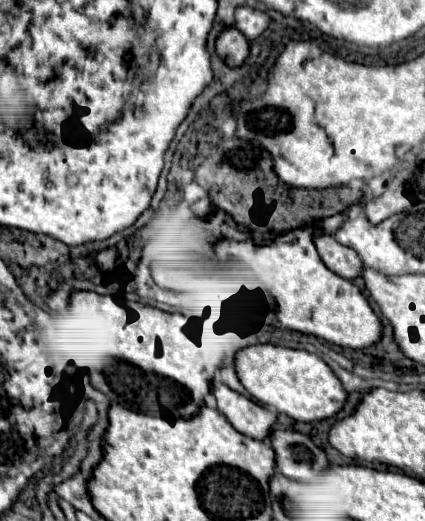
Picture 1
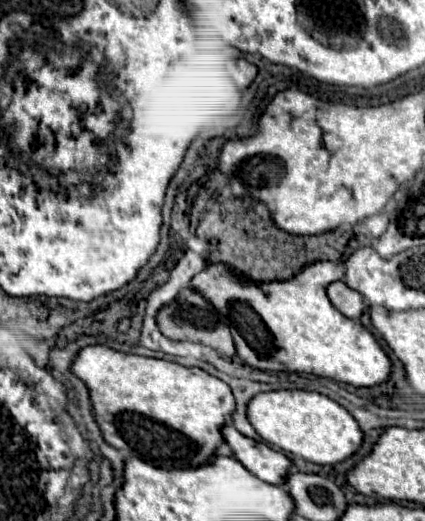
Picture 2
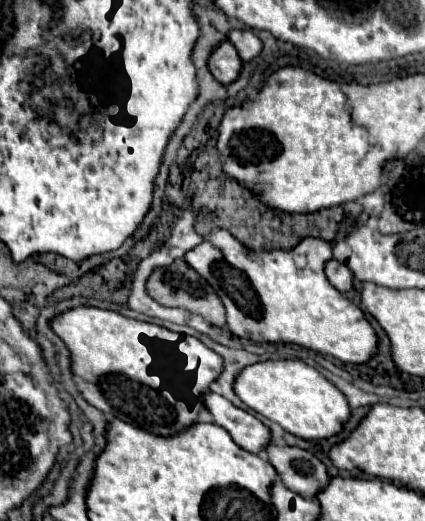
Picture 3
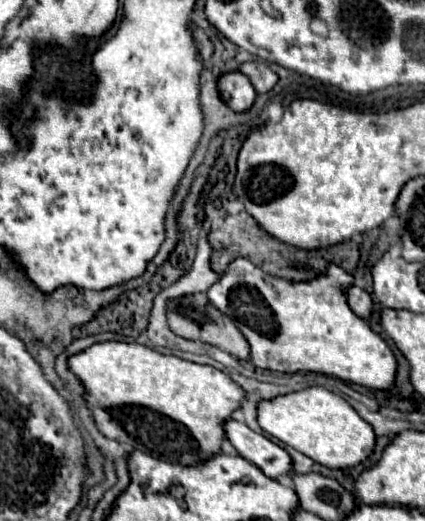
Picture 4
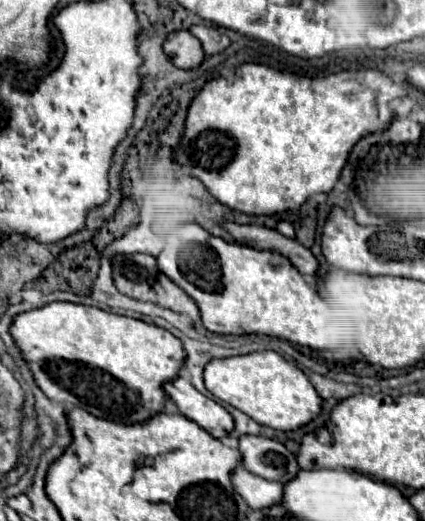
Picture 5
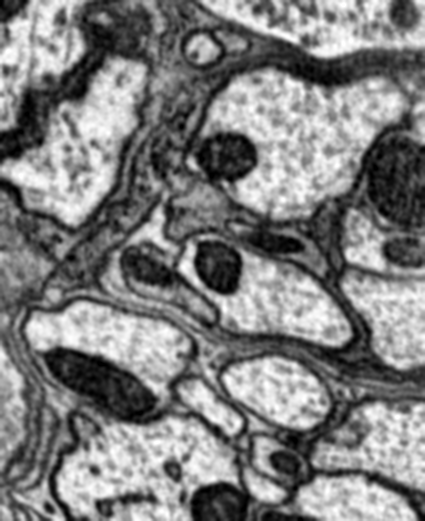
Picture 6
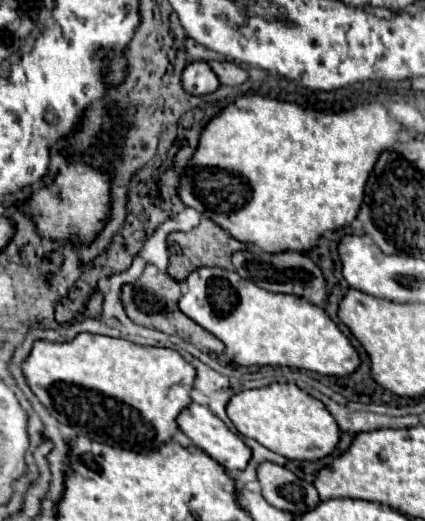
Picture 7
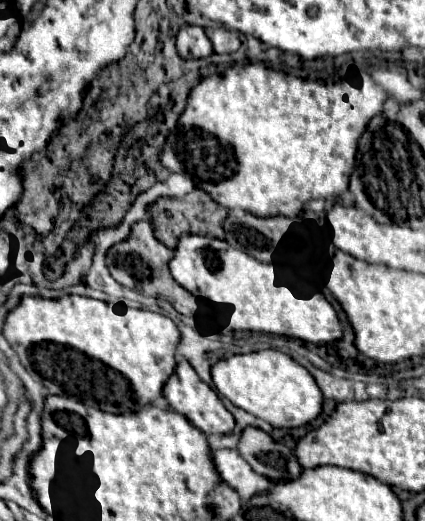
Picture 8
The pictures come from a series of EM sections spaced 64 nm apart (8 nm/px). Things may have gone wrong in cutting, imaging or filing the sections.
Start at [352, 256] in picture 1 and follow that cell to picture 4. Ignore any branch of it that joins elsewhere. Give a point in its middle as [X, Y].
[359, 301]

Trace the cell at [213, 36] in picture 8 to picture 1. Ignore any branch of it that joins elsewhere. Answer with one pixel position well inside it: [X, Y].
[251, 23]

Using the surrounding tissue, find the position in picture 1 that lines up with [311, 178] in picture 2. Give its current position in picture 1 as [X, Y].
[308, 133]

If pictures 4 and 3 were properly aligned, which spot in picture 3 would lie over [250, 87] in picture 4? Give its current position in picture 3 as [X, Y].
[231, 53]

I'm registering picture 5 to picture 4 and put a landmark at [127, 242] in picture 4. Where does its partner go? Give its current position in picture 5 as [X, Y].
[81, 204]

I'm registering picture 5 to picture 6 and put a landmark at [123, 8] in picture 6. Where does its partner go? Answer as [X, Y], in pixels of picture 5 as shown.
[97, 7]

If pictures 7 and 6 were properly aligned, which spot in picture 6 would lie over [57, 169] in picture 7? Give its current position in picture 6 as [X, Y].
[53, 133]

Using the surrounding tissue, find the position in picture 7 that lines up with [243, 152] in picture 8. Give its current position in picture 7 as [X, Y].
[248, 184]

